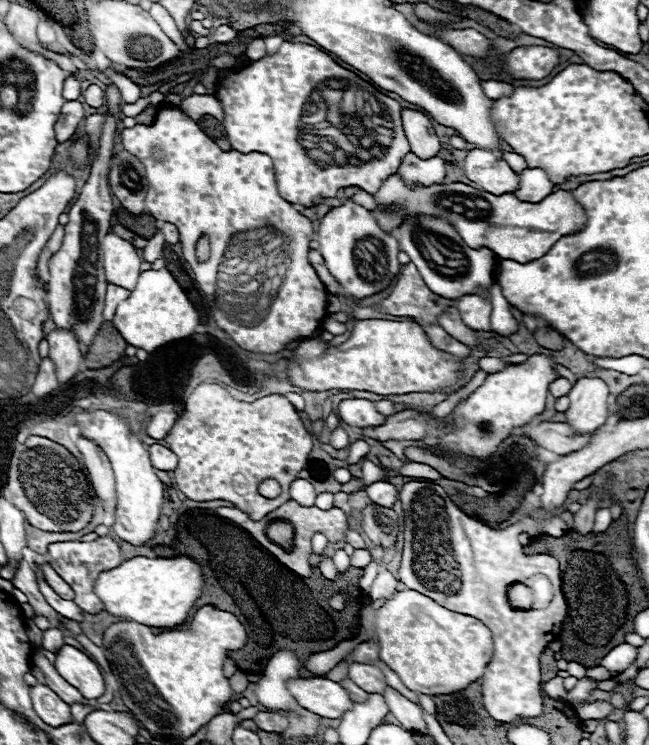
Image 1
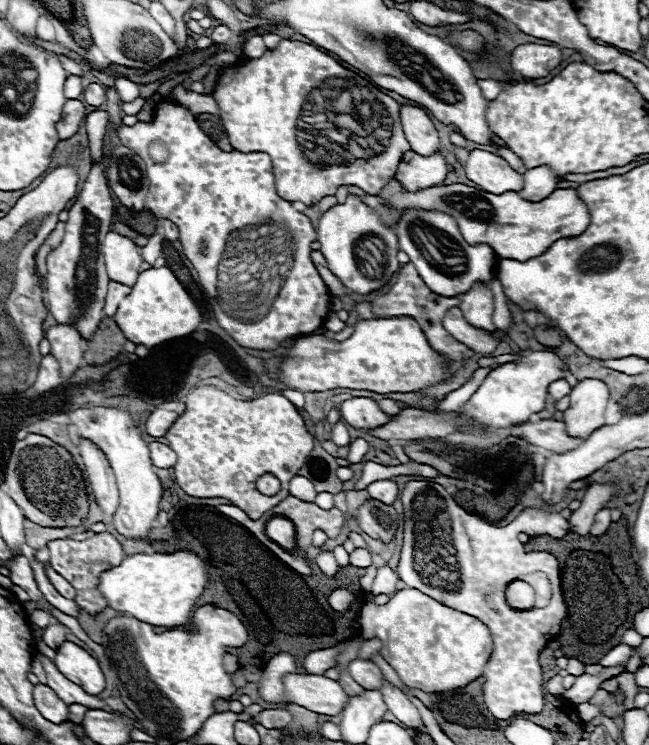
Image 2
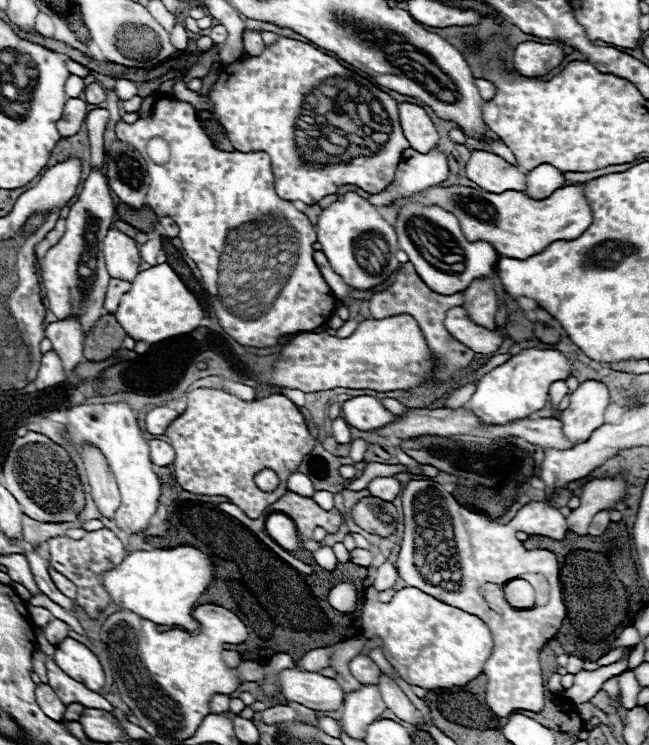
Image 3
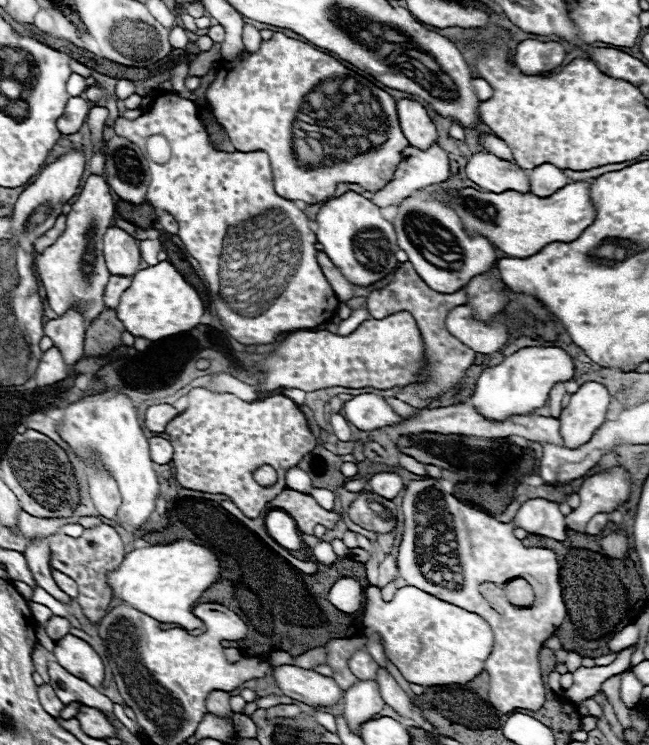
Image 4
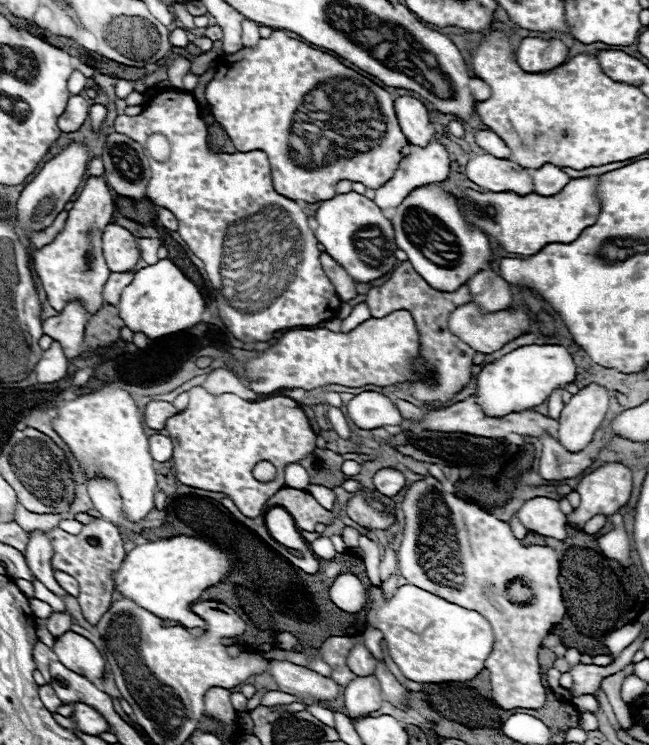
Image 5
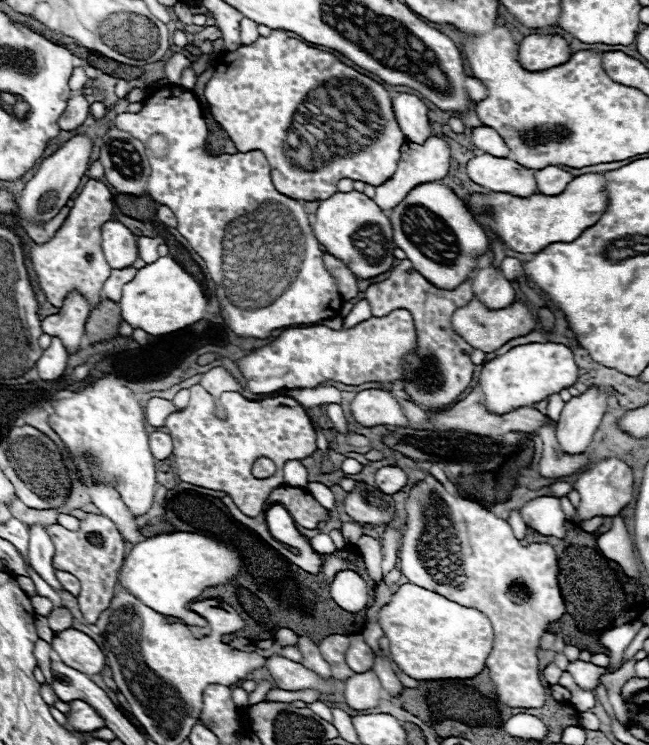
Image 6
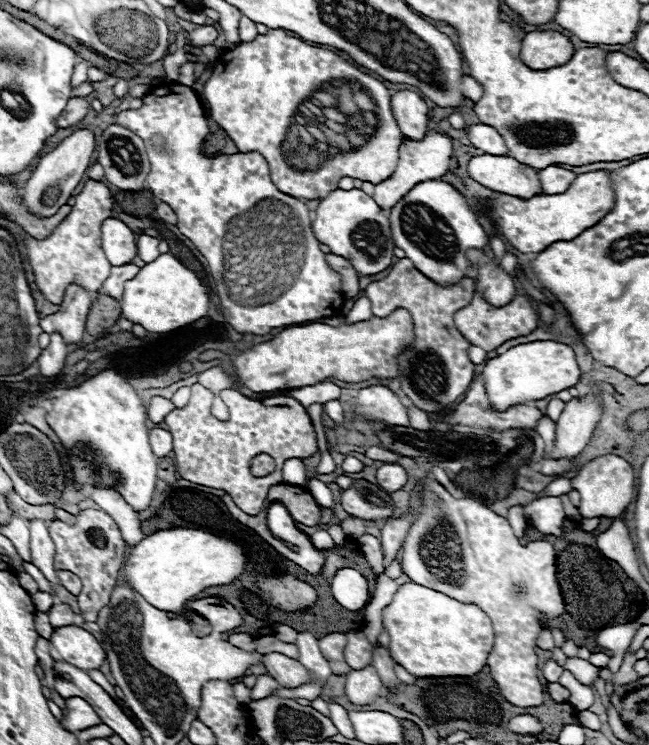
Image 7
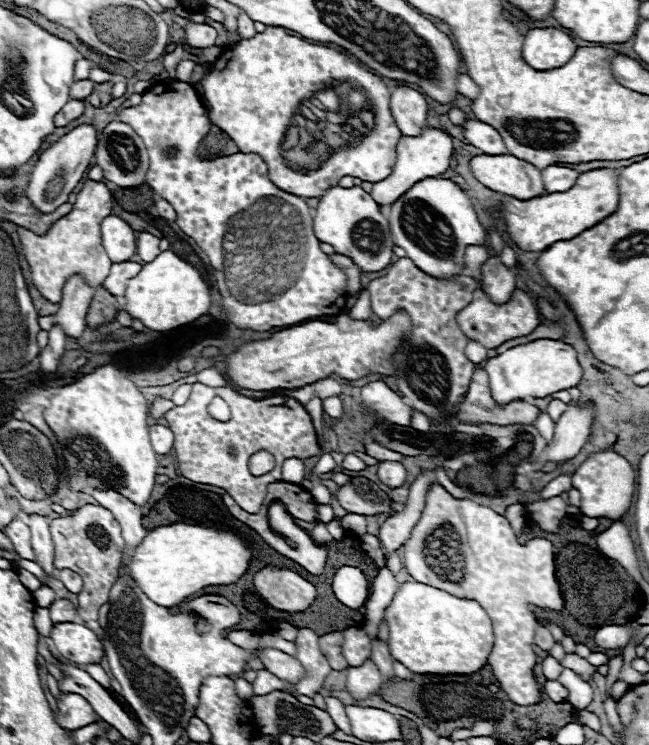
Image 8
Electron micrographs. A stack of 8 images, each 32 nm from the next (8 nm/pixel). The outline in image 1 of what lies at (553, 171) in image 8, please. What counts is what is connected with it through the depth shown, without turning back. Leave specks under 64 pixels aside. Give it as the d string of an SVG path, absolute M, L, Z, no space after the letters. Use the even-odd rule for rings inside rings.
M526 168L520 174L520 188L514 192L520 200L530 200L530 202L538 202L544 200L548 194L552 194L554 184L548 178L546 170L542 168Z

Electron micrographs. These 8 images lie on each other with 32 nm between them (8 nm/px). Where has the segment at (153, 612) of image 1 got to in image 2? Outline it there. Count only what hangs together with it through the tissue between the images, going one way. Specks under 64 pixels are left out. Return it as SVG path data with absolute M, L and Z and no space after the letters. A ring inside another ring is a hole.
M176 550L172 554L132 554L122 560L120 566L106 570L100 574L100 592L106 596L108 606L122 614L132 614L142 622L154 624L154 626L188 626L192 628L190 612L198 600L198 596L204 592L204 586L208 584L208 562L192 552L192 550Z

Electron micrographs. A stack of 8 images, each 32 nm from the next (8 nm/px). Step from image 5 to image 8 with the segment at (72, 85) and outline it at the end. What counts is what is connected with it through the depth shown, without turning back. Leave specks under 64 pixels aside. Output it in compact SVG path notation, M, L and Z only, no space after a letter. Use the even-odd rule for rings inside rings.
M80 58L80 60L76 62L76 68L74 68L74 78L76 78L76 80L84 80L84 78L88 78L88 76L90 76L90 70L92 70L94 66L96 66L96 64L94 64L92 60Z

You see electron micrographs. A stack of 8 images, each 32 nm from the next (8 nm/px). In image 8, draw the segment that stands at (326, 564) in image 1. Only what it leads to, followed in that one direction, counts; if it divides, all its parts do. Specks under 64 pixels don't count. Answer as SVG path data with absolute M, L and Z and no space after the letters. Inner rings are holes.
M314 522L314 530L312 530L312 538L318 542L318 544L330 544L330 540L332 540L332 536L330 536L330 532L326 530L326 524L324 522Z

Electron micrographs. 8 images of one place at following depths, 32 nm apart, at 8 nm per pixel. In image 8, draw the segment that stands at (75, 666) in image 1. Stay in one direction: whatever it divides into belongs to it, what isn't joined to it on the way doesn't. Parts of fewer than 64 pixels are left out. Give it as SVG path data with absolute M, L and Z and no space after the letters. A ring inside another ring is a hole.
M58 622L52 626L50 638L56 650L72 664L88 664L100 662L104 656L102 644L96 634L84 626L74 622Z

